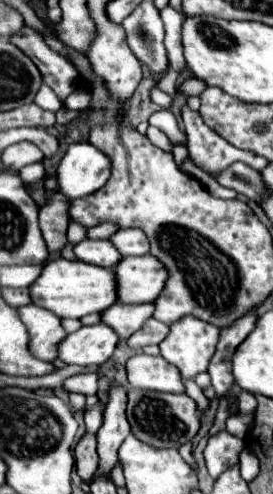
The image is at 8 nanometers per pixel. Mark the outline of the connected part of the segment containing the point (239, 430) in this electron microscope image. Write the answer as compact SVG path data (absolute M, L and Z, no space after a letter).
M233 414L227 418L227 432L243 438L253 424L253 414Z

